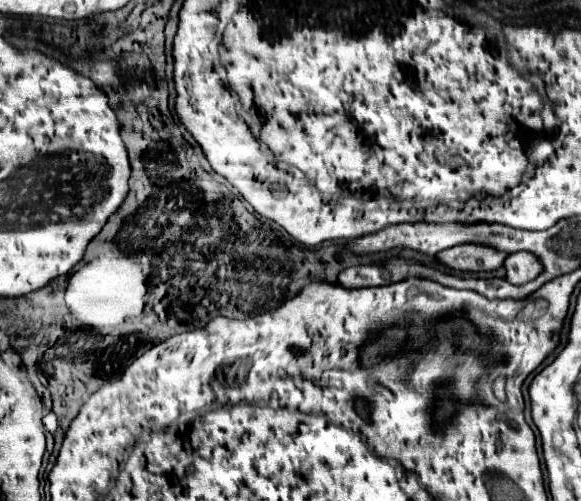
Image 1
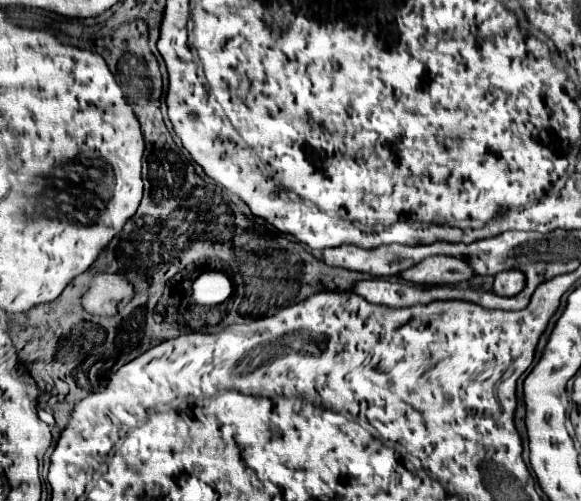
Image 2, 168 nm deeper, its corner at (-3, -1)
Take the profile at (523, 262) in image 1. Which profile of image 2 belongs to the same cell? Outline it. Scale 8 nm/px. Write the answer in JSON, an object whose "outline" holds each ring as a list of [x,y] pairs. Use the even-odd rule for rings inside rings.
{"outline":[[[520,269],[502,271],[494,279],[494,293],[504,295],[504,297],[512,297],[512,295],[520,293],[524,289],[524,285],[526,285],[526,275]]]}

